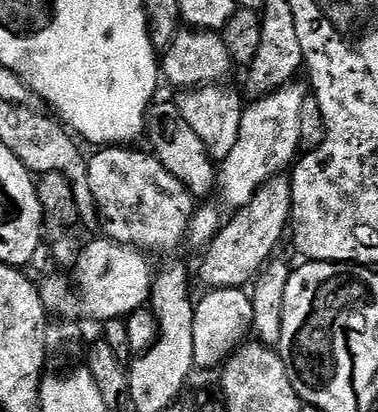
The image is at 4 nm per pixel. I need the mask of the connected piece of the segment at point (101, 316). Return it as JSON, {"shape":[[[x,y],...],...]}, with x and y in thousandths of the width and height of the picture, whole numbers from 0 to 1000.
{"shape":[[[265,583],[241,587],[228,604],[222,597],[198,636],[204,701],[214,714],[183,694],[172,672],[130,672],[119,692],[106,694],[108,723],[132,762],[164,760],[172,774],[249,769],[259,784],[275,784],[307,769],[333,772],[397,728],[410,670],[410,653],[394,646],[397,626],[376,607],[352,604],[344,595]]]}

